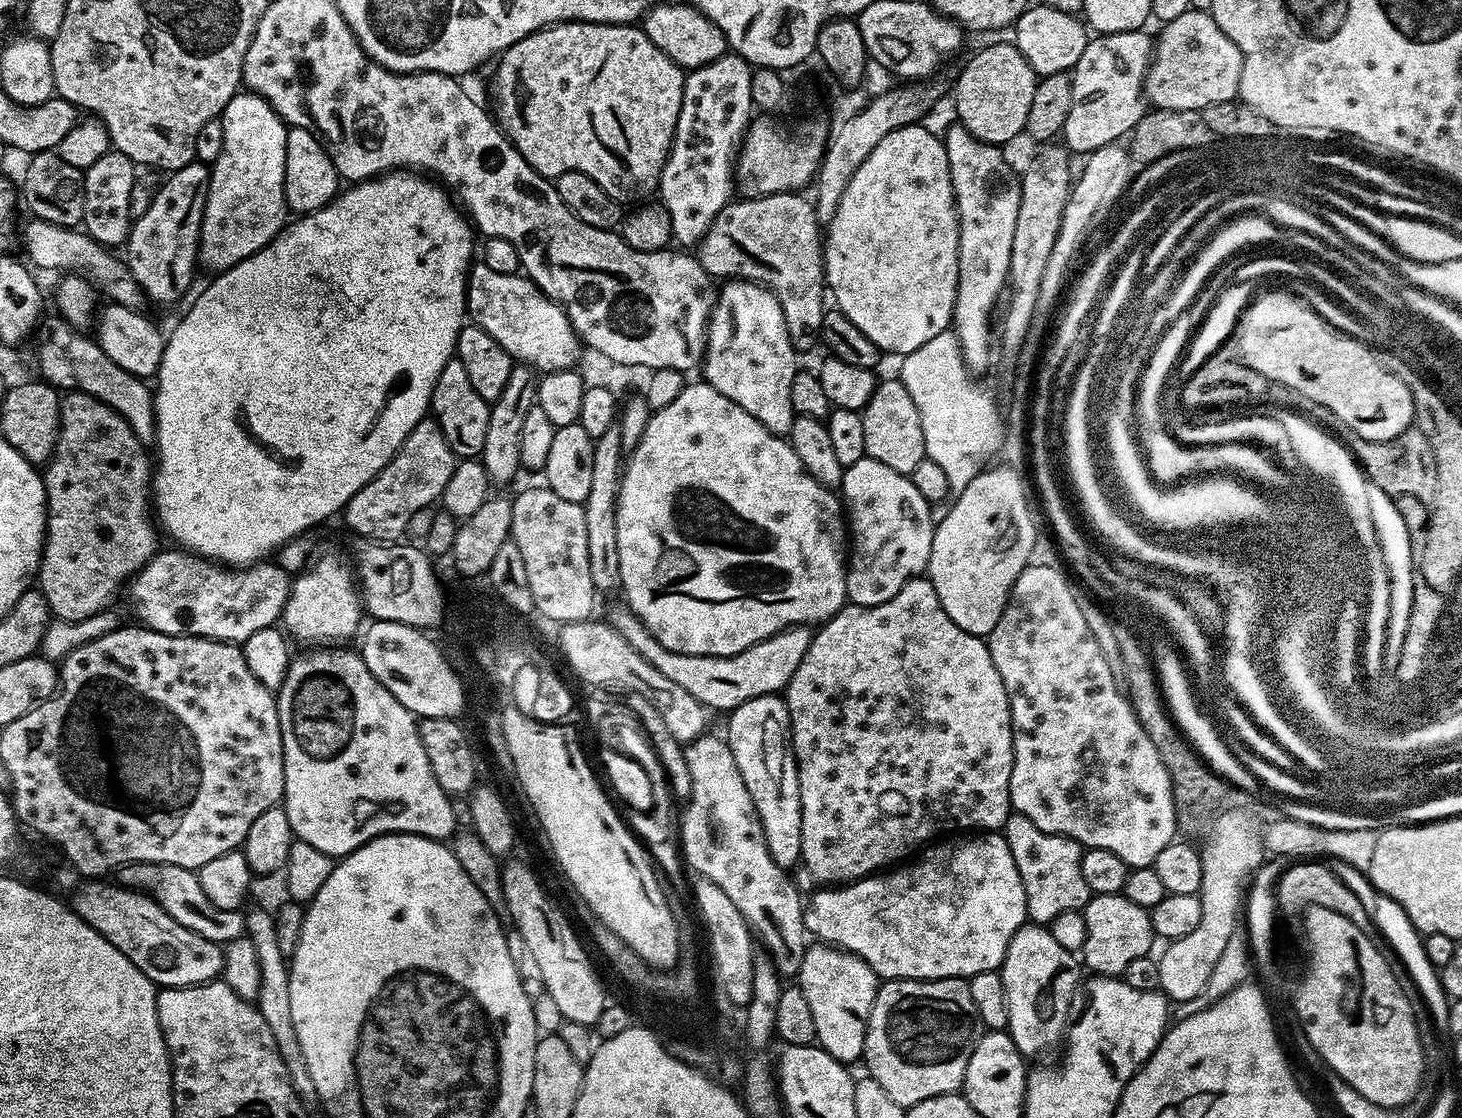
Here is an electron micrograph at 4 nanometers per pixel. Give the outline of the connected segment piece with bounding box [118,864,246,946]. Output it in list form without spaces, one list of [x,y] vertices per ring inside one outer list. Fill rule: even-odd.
[[[126,864],[119,869],[118,880],[123,887],[147,892],[152,899],[160,903],[166,914],[170,914],[170,918],[174,918],[174,922],[182,922],[186,930],[194,930],[194,934],[202,934],[202,938],[210,938],[210,942],[223,946],[234,938],[245,935],[245,913],[218,910],[218,906],[214,906],[214,902],[206,898],[202,882],[198,882],[193,869],[169,864]]]

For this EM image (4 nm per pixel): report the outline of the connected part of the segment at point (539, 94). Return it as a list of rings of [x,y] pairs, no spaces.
[[[574,20],[571,24],[554,24],[551,28],[543,28],[534,34],[530,34],[526,38],[522,38],[522,42],[514,42],[514,46],[510,46],[498,57],[500,65],[496,68],[496,73],[492,76],[492,96],[496,99],[496,112],[494,108],[494,116],[500,125],[501,132],[508,137],[514,147],[522,154],[522,158],[526,158],[526,162],[531,166],[539,176],[545,178],[555,178],[561,176],[563,172],[581,172],[586,174],[594,182],[598,182],[598,186],[602,186],[602,190],[606,190],[606,194],[610,194],[610,198],[620,201],[621,205],[632,206],[637,202],[644,202],[649,199],[648,196],[657,191],[660,187],[660,175],[664,169],[664,163],[668,157],[668,151],[672,148],[672,139],[674,138],[674,130],[678,126],[678,114],[682,110],[682,94],[684,93],[685,69],[679,68],[666,54],[662,54],[662,50],[658,50],[658,46],[654,46],[654,42],[650,42],[650,38],[644,33],[643,27],[633,26],[631,24],[583,24],[581,20]]]

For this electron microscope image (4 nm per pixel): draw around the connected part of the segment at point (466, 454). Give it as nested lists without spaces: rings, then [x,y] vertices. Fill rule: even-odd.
[[[458,359],[446,362],[438,382],[434,382],[434,394],[430,405],[431,419],[442,430],[442,434],[453,454],[458,458],[476,458],[486,446],[486,426],[490,426],[490,404],[474,390],[466,366]]]

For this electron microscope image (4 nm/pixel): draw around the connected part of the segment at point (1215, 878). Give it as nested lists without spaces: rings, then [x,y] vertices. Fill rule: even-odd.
[[[1221,811],[1216,821],[1208,828],[1208,837],[1204,840],[1204,848],[1199,849],[1200,853],[1200,890],[1199,898],[1202,906],[1202,922],[1186,934],[1186,938],[1178,938],[1167,945],[1164,953],[1158,956],[1160,965],[1158,966],[1158,978],[1160,979],[1159,991],[1167,996],[1169,1001],[1183,1002],[1198,998],[1210,982],[1210,973],[1218,963],[1218,957],[1222,955],[1222,950],[1226,946],[1226,941],[1230,934],[1238,930],[1238,921],[1242,916],[1242,905],[1246,900],[1246,893],[1252,883],[1253,876],[1259,870],[1260,865],[1266,860],[1266,844],[1262,839],[1262,828],[1256,825],[1256,816],[1252,812],[1224,812]]]

